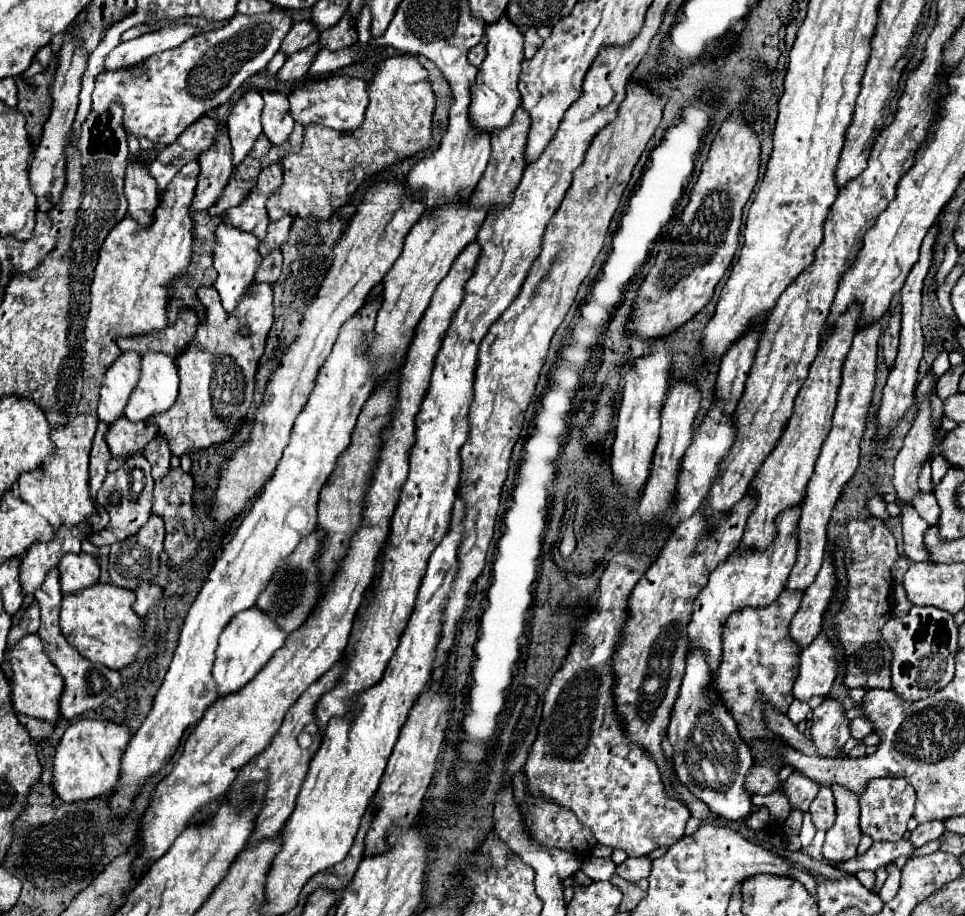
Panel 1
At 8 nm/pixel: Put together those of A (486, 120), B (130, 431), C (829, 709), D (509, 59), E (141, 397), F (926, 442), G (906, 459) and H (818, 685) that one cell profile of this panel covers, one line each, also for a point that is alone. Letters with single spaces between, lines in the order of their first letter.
A D
B
C
E
F G
H

